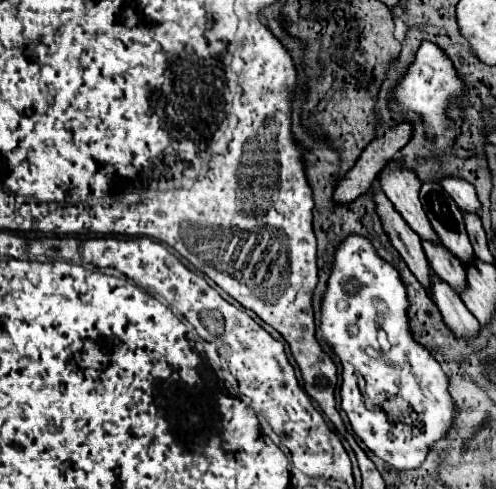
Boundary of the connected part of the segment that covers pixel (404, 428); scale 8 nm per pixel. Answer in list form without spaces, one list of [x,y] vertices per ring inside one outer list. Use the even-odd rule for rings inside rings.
[[[351,234],[335,252],[335,266],[327,282],[327,290],[329,292],[323,300],[321,330],[343,364],[341,408],[345,410],[353,432],[375,456],[387,464],[399,470],[417,468],[425,460],[429,446],[449,432],[451,418],[455,416],[455,404],[447,392],[447,376],[443,374],[439,362],[429,354],[427,348],[417,344],[409,332],[407,290],[401,284],[399,272],[377,256],[373,244],[367,238]],[[395,396],[407,402],[407,412],[389,416],[383,410],[383,404]]]

